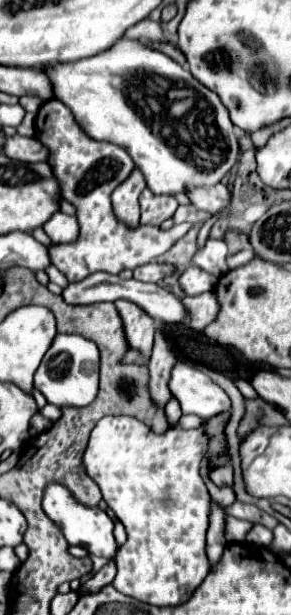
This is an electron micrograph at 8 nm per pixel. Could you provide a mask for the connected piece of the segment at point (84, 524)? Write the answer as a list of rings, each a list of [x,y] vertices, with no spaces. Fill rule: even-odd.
[[[49,483],[49,487],[45,489],[43,509],[63,529],[63,535],[69,545],[85,547],[89,551],[89,555],[97,555],[97,557],[111,559],[115,555],[117,545],[115,545],[115,537],[113,537],[113,521],[107,517],[107,513],[103,509],[85,507],[85,505],[77,503],[71,497],[71,493],[67,493],[67,489],[59,483]]]

